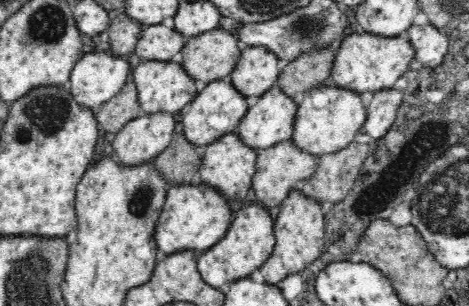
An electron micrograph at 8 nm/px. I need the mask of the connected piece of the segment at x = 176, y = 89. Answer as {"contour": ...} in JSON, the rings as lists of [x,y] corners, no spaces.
{"contour":[[[178,56],[170,59],[142,59],[133,69],[132,75],[138,86],[142,111],[170,110],[178,114],[198,94],[196,80],[189,75]]]}

